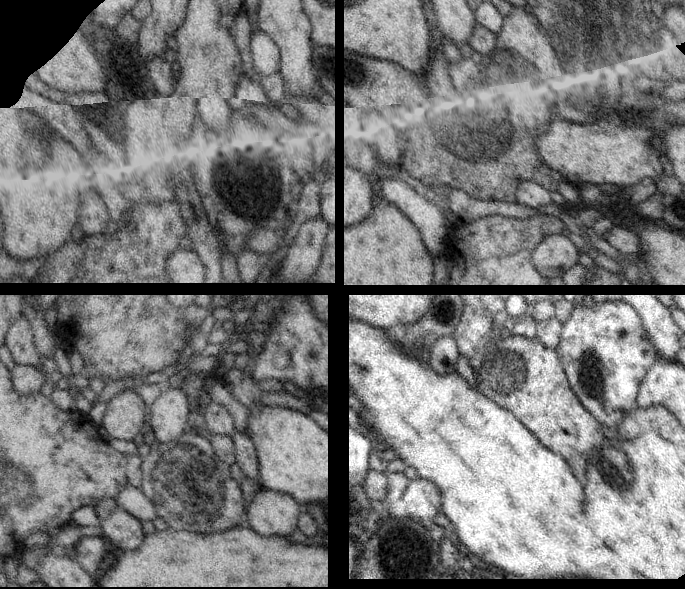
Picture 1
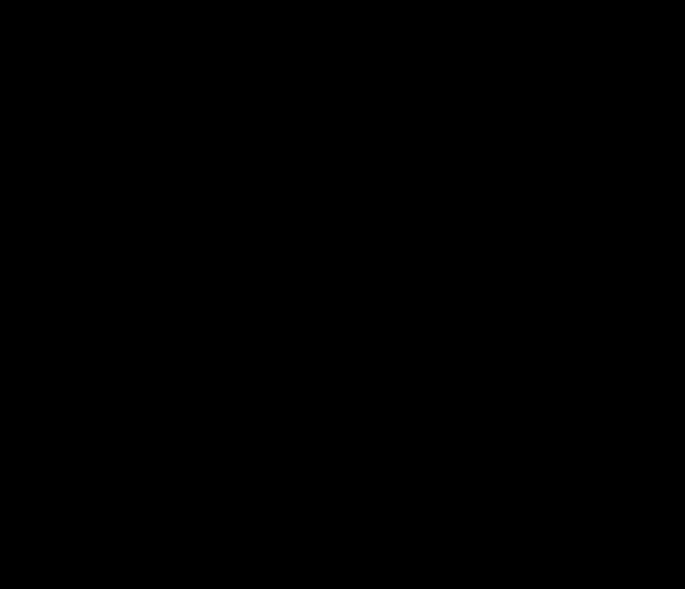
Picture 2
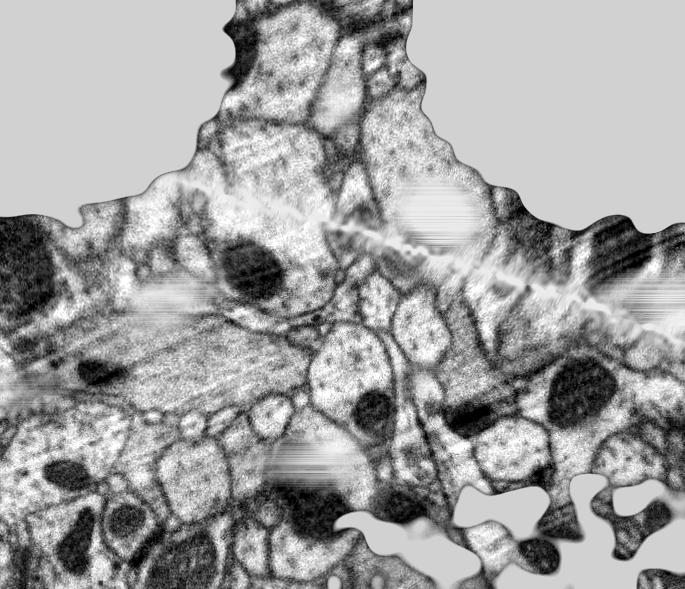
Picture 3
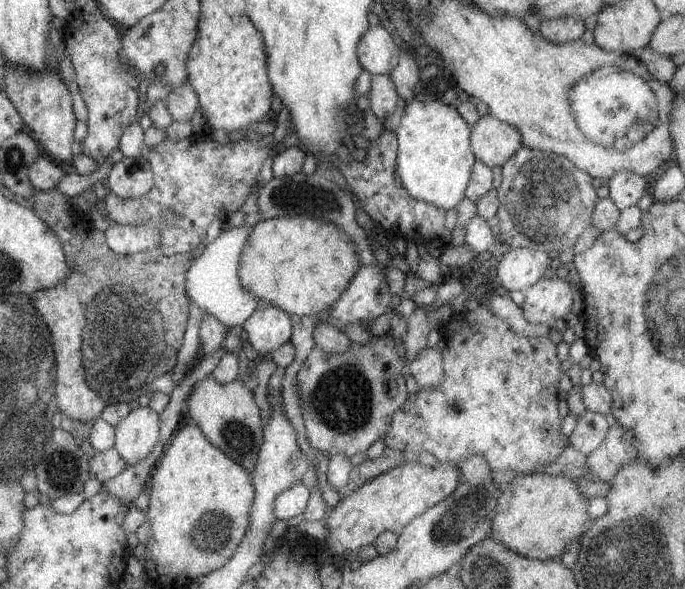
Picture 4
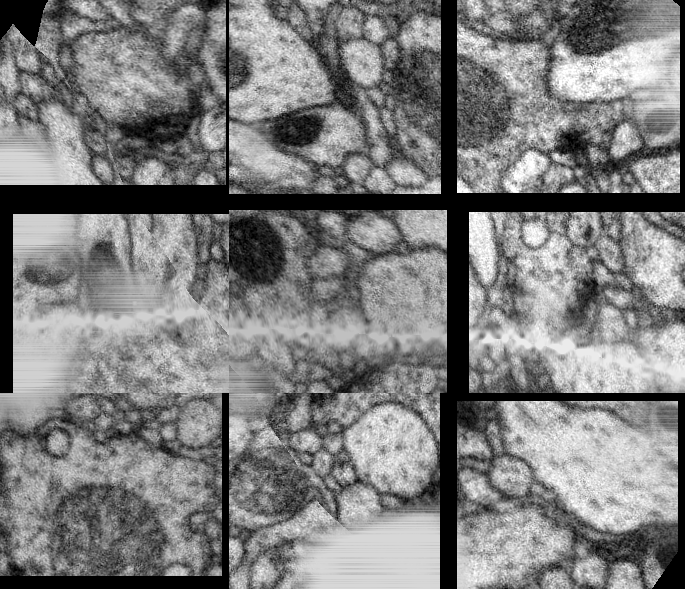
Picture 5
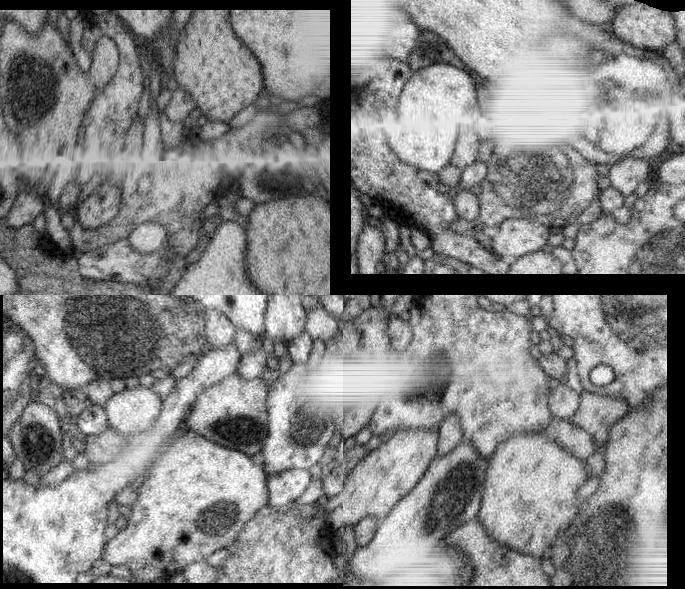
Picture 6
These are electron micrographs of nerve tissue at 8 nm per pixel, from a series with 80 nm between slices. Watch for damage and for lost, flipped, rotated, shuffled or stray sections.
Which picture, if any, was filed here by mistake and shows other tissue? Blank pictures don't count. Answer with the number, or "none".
3

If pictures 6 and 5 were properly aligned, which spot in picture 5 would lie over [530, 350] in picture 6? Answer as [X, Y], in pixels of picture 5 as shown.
[119, 395]

